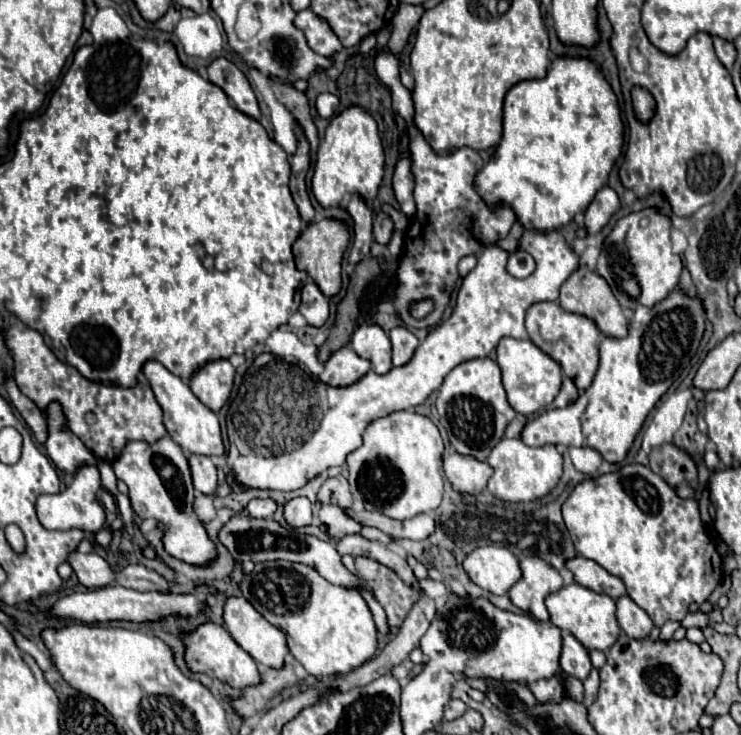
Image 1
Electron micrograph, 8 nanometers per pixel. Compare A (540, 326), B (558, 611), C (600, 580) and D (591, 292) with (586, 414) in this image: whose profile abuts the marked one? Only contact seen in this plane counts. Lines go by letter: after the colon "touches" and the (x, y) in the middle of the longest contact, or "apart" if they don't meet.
A: touches (598, 364)
B: apart
C: apart
D: touches (623, 336)

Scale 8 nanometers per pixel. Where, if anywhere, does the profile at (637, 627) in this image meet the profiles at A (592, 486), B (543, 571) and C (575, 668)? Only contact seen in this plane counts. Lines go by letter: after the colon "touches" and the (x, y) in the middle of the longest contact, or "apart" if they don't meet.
A: touches (644, 610)
B: apart
C: apart

